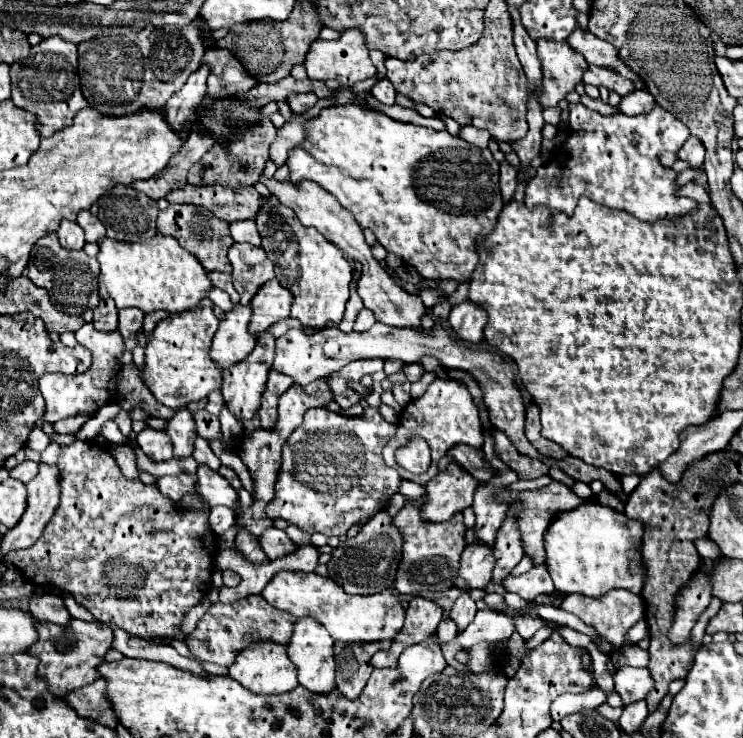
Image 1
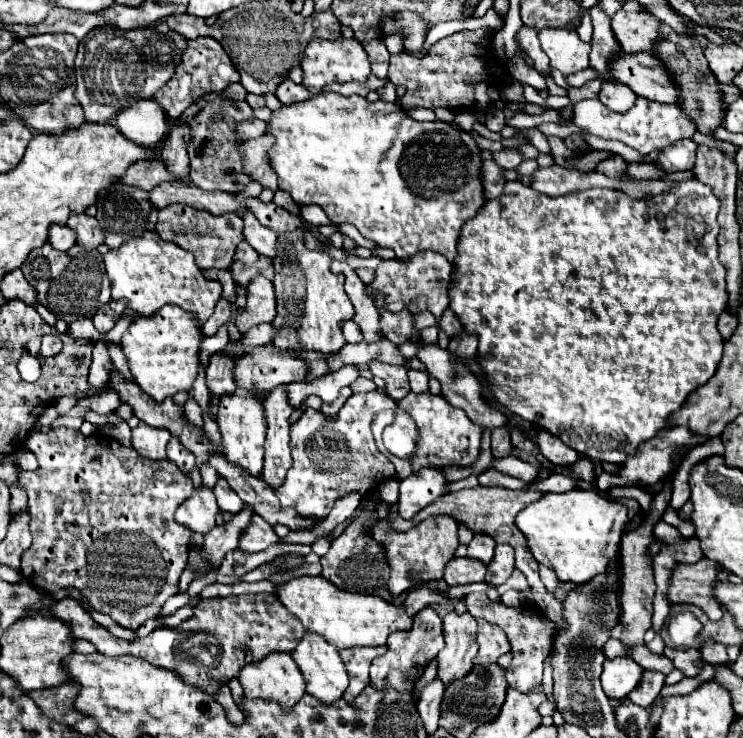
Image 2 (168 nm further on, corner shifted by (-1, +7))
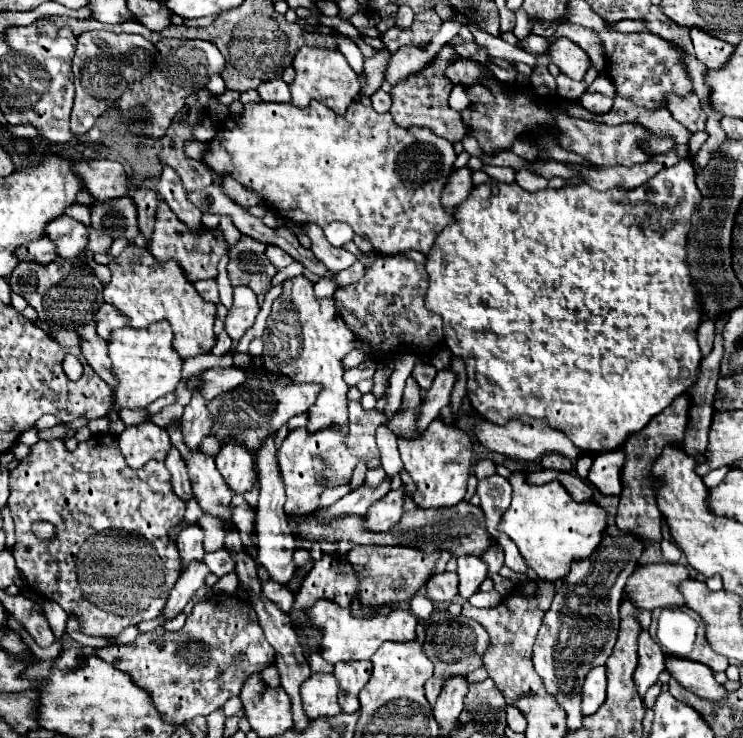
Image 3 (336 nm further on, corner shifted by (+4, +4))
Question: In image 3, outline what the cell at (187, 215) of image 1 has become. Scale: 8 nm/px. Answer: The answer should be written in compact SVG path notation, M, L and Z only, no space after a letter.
M165 202L159 204L155 218L157 218L157 222L155 222L155 230L151 236L149 252L159 262L165 262L165 260L179 262L179 266L185 270L185 274L191 282L205 280L205 278L217 278L217 264L229 250L229 244L219 226L209 228L209 230L201 228L201 234L189 234L189 230L185 230L185 224L173 214L173 210L169 210L169 206L165 206Z

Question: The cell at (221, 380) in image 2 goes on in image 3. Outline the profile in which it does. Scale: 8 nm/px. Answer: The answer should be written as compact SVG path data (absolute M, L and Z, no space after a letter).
M193 392L191 402L185 406L185 412L181 416L181 432L185 436L185 444L189 448L197 448L201 444L201 438L211 430L213 416L207 408L209 402L201 398L201 392Z

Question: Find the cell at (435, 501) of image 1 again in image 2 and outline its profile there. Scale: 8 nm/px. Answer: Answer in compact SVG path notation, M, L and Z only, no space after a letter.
M440 469L416 471L400 481L398 513L402 519L412 519L420 509L438 499L446 489L446 479Z

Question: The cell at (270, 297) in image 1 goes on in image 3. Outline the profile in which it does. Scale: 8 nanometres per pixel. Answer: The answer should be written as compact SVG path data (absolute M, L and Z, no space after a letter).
M237 286L233 290L233 306L225 318L225 332L231 340L239 340L253 326L259 310L257 294L253 290L247 286Z

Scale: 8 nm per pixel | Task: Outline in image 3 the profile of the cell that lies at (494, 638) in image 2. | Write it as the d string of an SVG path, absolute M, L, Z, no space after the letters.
M437 608L427 624L427 638L425 638L425 652L429 660L435 664L433 676L425 682L425 698L433 706L439 696L439 688L447 676L467 676L469 672L477 670L483 662L485 650L489 650L489 634L479 626L479 622L465 618L465 616L451 616L447 610Z

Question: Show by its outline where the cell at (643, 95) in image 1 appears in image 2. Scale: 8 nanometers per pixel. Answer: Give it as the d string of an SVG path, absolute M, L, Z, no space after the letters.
M602 83L602 89L598 93L598 99L610 109L610 111L628 111L634 101L636 101L636 95L634 91L630 91L626 85L622 83Z

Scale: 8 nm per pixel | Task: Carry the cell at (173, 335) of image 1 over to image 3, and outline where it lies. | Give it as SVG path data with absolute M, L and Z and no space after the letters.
M155 322L147 328L119 328L113 332L109 342L109 358L113 362L113 372L119 380L119 386L113 390L115 408L121 410L121 398L123 408L145 408L153 400L175 392L175 388L181 382L181 366L183 358L173 350L173 330L169 322Z

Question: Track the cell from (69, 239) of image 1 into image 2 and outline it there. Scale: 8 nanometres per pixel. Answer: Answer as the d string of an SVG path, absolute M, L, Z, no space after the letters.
M54 225L48 231L48 243L56 249L56 251L68 251L76 239L74 239L74 231L70 231L66 225Z

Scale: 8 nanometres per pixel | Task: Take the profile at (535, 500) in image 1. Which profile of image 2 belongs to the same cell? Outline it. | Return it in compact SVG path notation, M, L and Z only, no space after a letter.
M474 487L474 489L462 489L462 491L456 491L456 493L446 493L442 497L438 497L434 503L430 503L428 507L424 507L410 523L406 523L404 527L398 527L398 531L404 531L404 529L410 529L414 525L418 525L420 521L428 519L428 517L434 517L434 515L448 515L452 519L456 519L458 525L464 525L468 527L472 533L484 533L484 535L490 535L496 543L508 543L510 547L514 547L516 551L516 569L520 569L526 579L528 579L528 585L534 593L534 603L544 609L544 613L556 621L558 627L564 627L564 621L562 621L562 603L558 599L554 599L552 593L546 591L544 583L540 581L540 575L538 575L538 563L536 559L530 555L530 549L526 547L526 537L514 527L514 517L518 515L518 511L530 503L534 503L542 493L534 493L534 491L512 491L512 489L504 489L504 487Z

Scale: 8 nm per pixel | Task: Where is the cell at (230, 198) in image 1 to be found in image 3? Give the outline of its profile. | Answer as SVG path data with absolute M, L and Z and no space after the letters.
M139 188L133 194L133 200L137 204L137 216L139 216L139 230L147 240L151 240L151 235L155 226L155 212L157 212L157 194L149 188Z

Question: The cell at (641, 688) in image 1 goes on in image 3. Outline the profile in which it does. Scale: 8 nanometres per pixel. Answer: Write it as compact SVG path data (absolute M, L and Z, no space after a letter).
M597 666L587 674L583 686L581 710L585 716L595 714L601 708L601 704L605 702L605 690L607 690L607 668Z

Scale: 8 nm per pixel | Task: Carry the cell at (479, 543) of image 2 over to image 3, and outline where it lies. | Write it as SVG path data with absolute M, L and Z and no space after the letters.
M465 554L465 556L457 558L457 574L459 574L461 598L469 598L477 592L479 584L487 578L487 566L481 556Z

